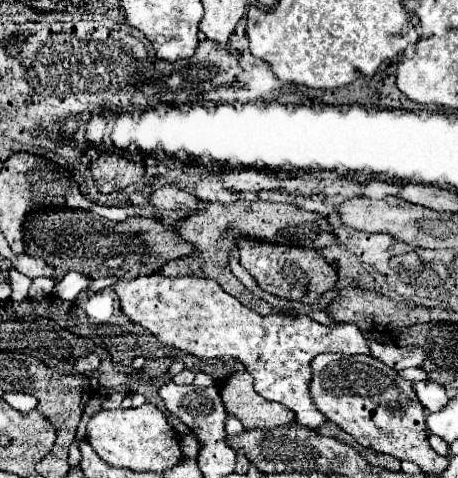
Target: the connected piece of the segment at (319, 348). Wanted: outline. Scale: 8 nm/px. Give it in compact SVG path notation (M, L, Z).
M154 273L150 277L136 277L130 281L118 281L114 285L114 291L118 293L120 307L128 315L132 323L142 325L148 333L152 333L162 345L176 347L188 355L194 355L198 359L236 359L244 363L246 371L254 377L254 389L258 395L262 395L266 401L276 401L294 411L298 423L316 429L326 419L322 413L314 407L308 385L310 385L310 361L318 353L344 353L344 355L356 355L356 353L368 353L366 351L366 339L362 337L360 329L354 325L338 325L338 327L324 327L316 323L310 317L290 317L290 315L268 315L260 317L258 313L244 307L238 299L228 295L216 281L202 279L202 277L164 277L160 273Z

